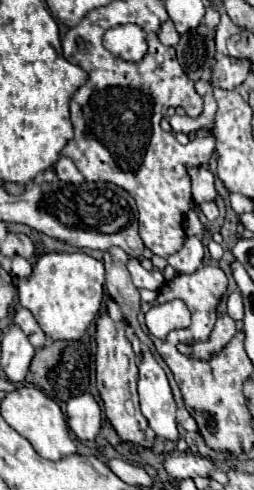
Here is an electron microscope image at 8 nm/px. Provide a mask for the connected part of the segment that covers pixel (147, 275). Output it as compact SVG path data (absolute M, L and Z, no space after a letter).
M136 258L128 260L128 272L134 280L136 288L148 288L148 290L160 290L160 286L164 284L164 276L158 268L154 270L144 270L142 264Z

